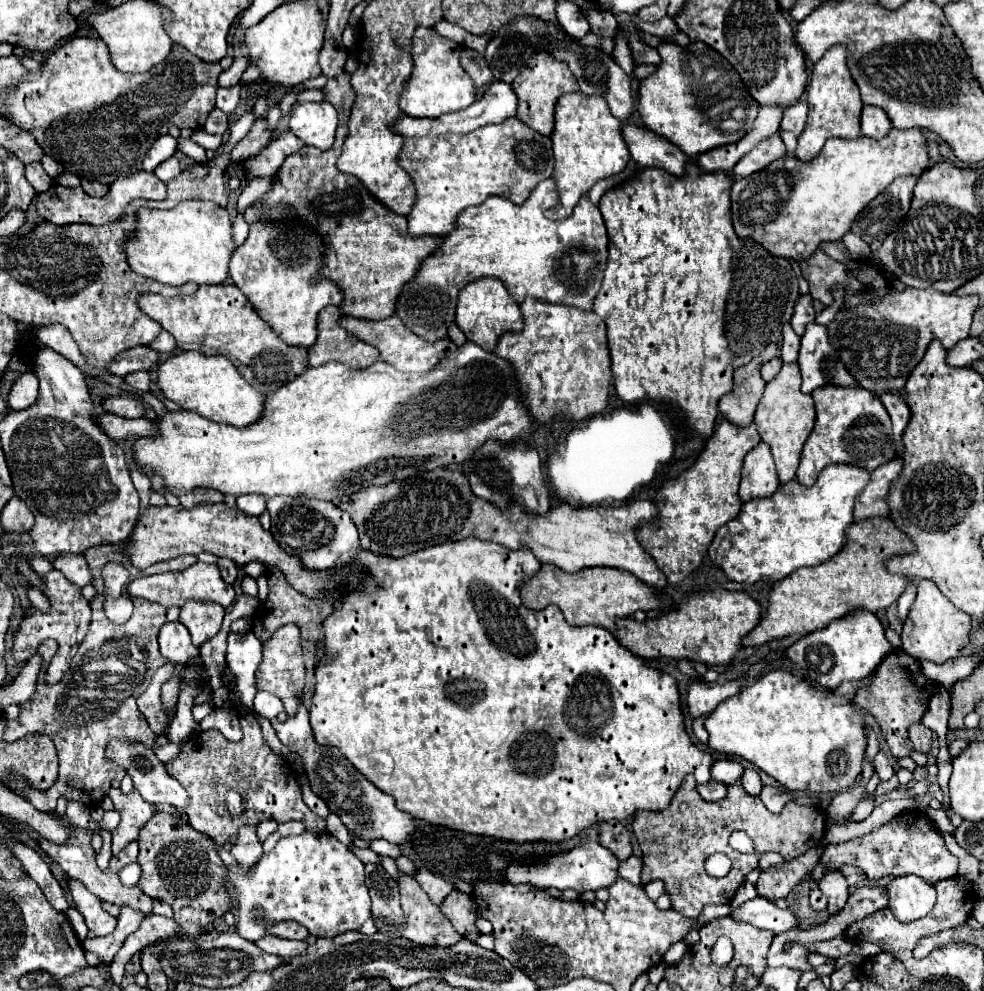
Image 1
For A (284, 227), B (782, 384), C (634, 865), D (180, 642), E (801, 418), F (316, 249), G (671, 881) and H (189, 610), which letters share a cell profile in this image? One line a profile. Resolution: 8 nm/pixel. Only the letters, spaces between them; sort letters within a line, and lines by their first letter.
A F
B E
C
D
G
H

